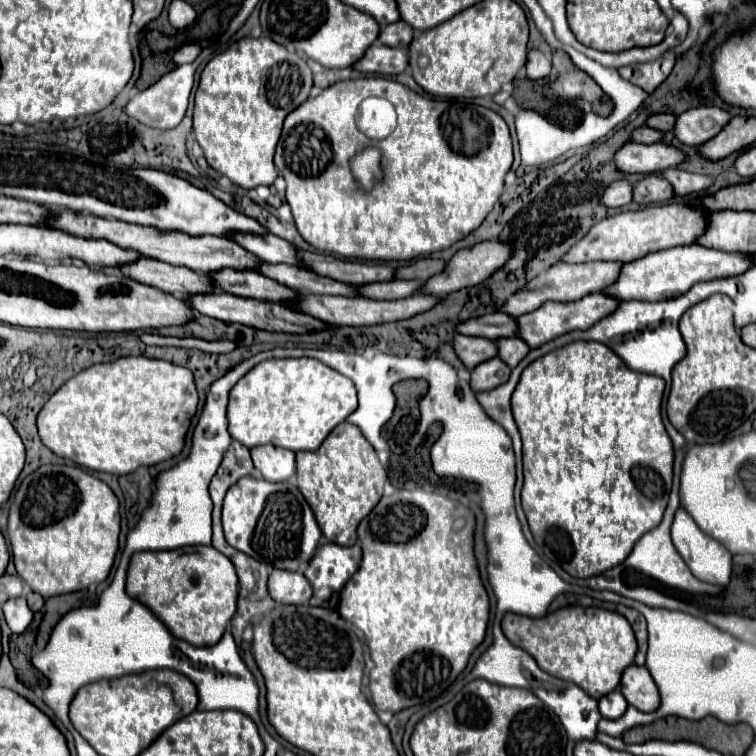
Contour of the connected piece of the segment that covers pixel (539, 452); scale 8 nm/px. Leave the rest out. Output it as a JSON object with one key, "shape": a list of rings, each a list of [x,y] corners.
{"shape":[[[572,342],[568,346],[562,346],[538,360],[534,360],[530,366],[524,368],[520,382],[512,394],[512,412],[516,426],[522,436],[522,452],[524,452],[524,486],[522,486],[522,508],[526,512],[532,536],[536,544],[542,548],[544,556],[548,556],[552,562],[558,562],[570,576],[576,578],[590,578],[596,574],[602,574],[608,568],[614,568],[626,560],[630,554],[634,542],[648,530],[656,528],[662,520],[668,494],[672,488],[672,442],[666,434],[666,428],[662,424],[660,416],[660,402],[664,394],[664,380],[652,374],[640,374],[630,368],[610,350],[606,344],[600,342]]]}

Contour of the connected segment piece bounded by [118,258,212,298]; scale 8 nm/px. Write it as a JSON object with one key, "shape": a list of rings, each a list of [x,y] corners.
{"shape":[[[142,258],[136,260],[136,264],[126,264],[118,270],[122,270],[122,274],[126,276],[132,276],[132,280],[156,286],[162,292],[170,292],[172,296],[186,298],[188,294],[212,292],[212,284],[208,276],[198,276],[190,268],[172,266],[154,258]]]}

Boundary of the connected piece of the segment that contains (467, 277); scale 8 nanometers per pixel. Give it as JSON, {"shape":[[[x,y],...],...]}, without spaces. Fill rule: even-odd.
{"shape":[[[496,240],[480,242],[472,248],[458,250],[454,258],[446,264],[446,268],[438,276],[426,280],[426,284],[422,284],[418,292],[446,296],[460,288],[476,286],[482,280],[486,280],[486,276],[490,276],[494,270],[502,268],[508,258],[510,246],[500,244]]]}

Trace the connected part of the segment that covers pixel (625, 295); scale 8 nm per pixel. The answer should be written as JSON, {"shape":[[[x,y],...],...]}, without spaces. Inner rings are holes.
{"shape":[[[696,244],[690,246],[674,246],[668,250],[652,252],[644,256],[642,260],[632,260],[630,264],[624,264],[616,282],[610,284],[604,294],[626,302],[626,300],[646,300],[646,302],[656,302],[656,300],[670,300],[674,296],[680,296],[682,292],[690,290],[696,282],[706,282],[714,278],[726,278],[726,276],[736,276],[752,268],[754,262],[750,254],[728,254],[728,252],[718,252],[710,248],[702,248]]]}

